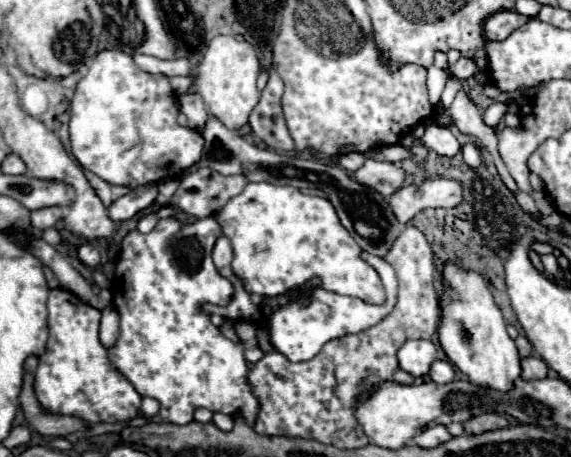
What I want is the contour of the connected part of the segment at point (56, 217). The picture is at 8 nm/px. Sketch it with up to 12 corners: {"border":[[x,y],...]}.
{"border":[[61,207],[31,211],[37,229],[55,227],[63,217]]}

